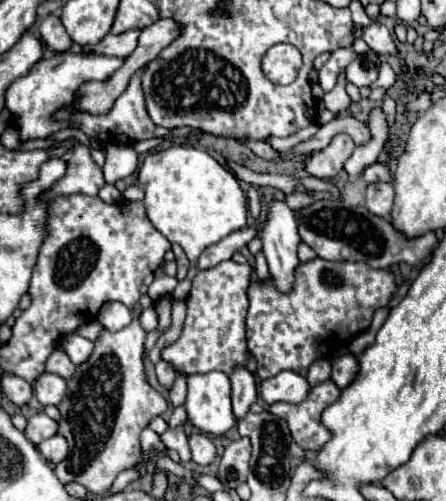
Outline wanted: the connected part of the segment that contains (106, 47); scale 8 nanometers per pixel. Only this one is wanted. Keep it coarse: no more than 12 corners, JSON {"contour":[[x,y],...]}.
{"contour":[[141,29],[105,35],[95,47],[97,55],[127,57],[137,47]]}

